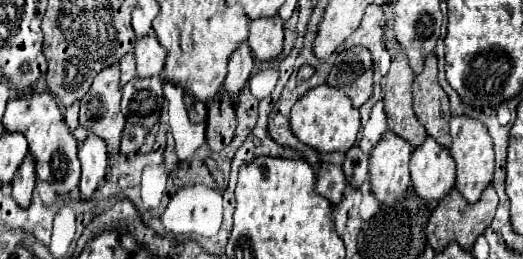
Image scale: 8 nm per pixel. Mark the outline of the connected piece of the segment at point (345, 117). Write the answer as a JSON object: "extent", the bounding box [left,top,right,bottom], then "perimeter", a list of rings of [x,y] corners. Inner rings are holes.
{"extent":[290,85,360,153],"perimeter":[[[318,85],[310,89],[290,113],[290,125],[292,133],[306,145],[318,149],[320,153],[332,153],[332,151],[348,151],[356,143],[356,135],[360,129],[360,115],[358,109],[352,105],[350,97],[342,93],[342,89],[330,87],[330,85]]]}

